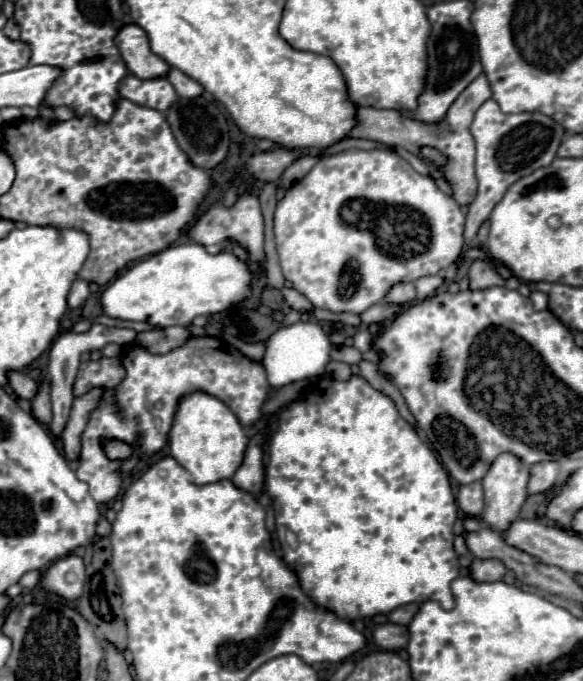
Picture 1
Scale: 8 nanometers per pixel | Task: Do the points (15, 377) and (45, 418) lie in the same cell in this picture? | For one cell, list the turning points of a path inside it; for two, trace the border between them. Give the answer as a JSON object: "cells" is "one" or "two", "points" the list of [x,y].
{"cells":"two","points":[[31,401],[36,397],[36,392],[39,392],[41,381]]}

